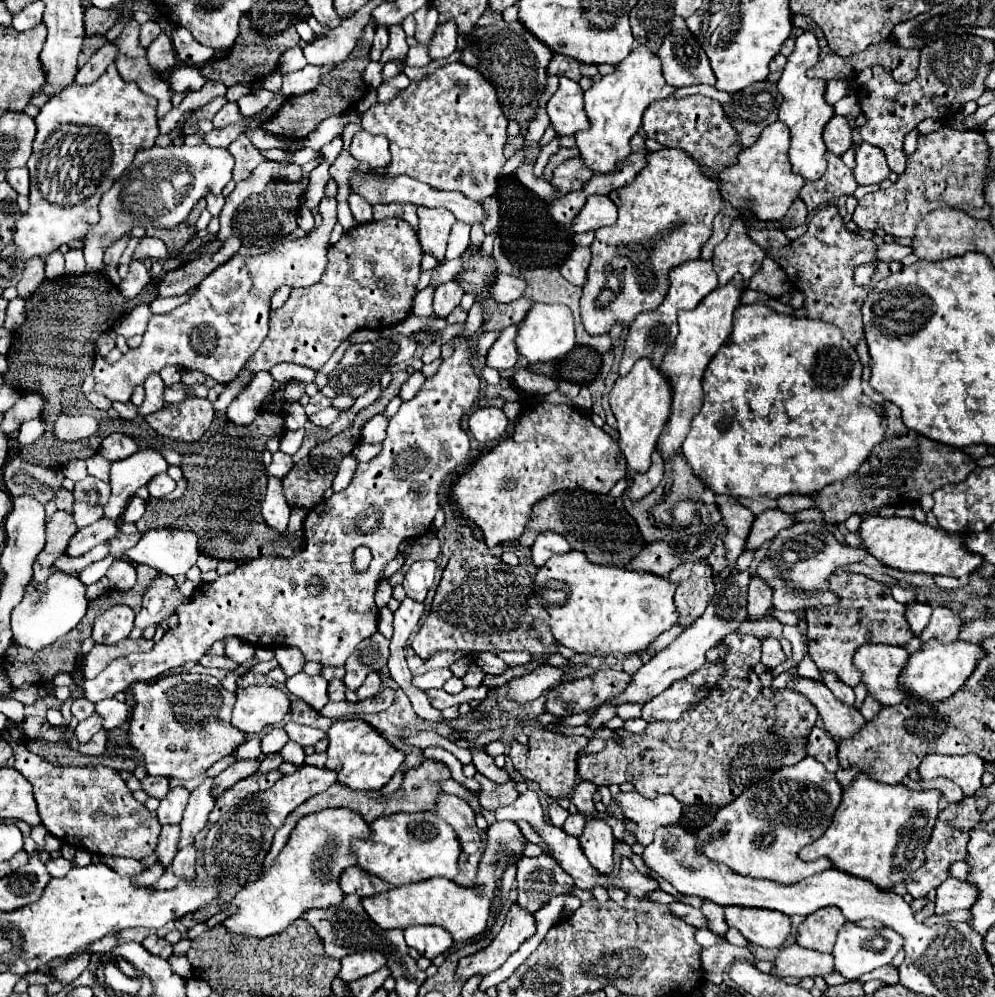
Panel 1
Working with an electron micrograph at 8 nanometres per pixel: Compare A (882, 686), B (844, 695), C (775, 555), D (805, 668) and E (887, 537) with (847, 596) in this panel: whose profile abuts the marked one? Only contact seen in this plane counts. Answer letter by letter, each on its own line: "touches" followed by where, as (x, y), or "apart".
A: touches (865, 644)
B: touches (838, 679)
C: touches (832, 590)
D: touches (814, 663)
E: apart

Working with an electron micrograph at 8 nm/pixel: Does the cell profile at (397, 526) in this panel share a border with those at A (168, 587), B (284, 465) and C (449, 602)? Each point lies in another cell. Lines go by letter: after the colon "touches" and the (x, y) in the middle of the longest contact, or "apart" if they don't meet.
A: touches (180, 605)
B: apart
C: apart

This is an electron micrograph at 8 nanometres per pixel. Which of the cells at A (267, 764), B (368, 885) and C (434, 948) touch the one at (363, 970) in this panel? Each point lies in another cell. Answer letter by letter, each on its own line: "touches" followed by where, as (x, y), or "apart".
A: apart
B: apart
C: apart

